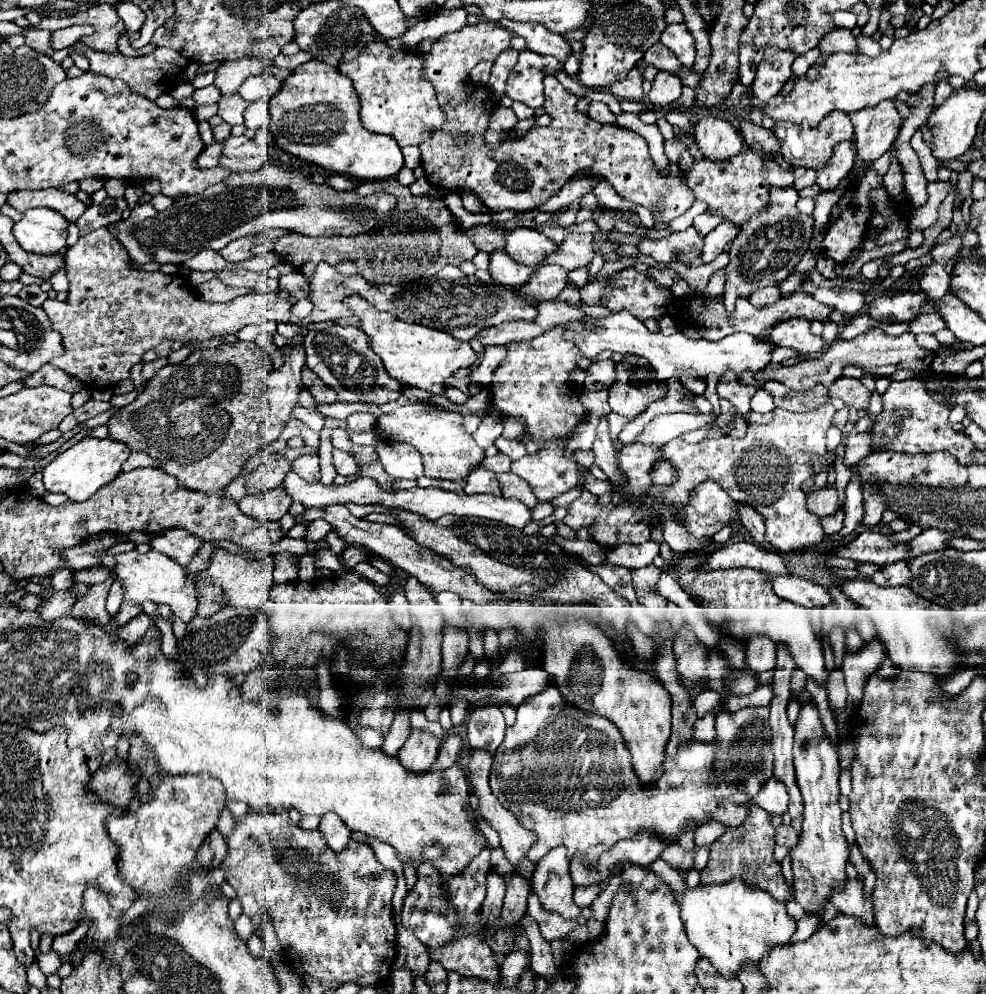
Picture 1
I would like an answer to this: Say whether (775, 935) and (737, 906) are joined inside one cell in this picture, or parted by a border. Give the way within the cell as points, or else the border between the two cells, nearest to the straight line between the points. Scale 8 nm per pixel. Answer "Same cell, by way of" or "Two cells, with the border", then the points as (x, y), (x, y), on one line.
Same cell, by way of (758, 921)

